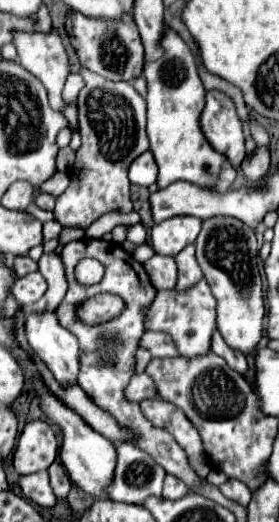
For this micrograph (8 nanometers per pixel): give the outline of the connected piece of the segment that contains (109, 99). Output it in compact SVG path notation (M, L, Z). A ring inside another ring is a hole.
M82 68L86 86L78 94L78 120L82 148L76 152L76 164L70 172L68 190L56 198L54 220L70 228L88 228L108 212L128 214L134 210L130 200L128 166L150 148L146 136L146 100L130 82L112 82Z

